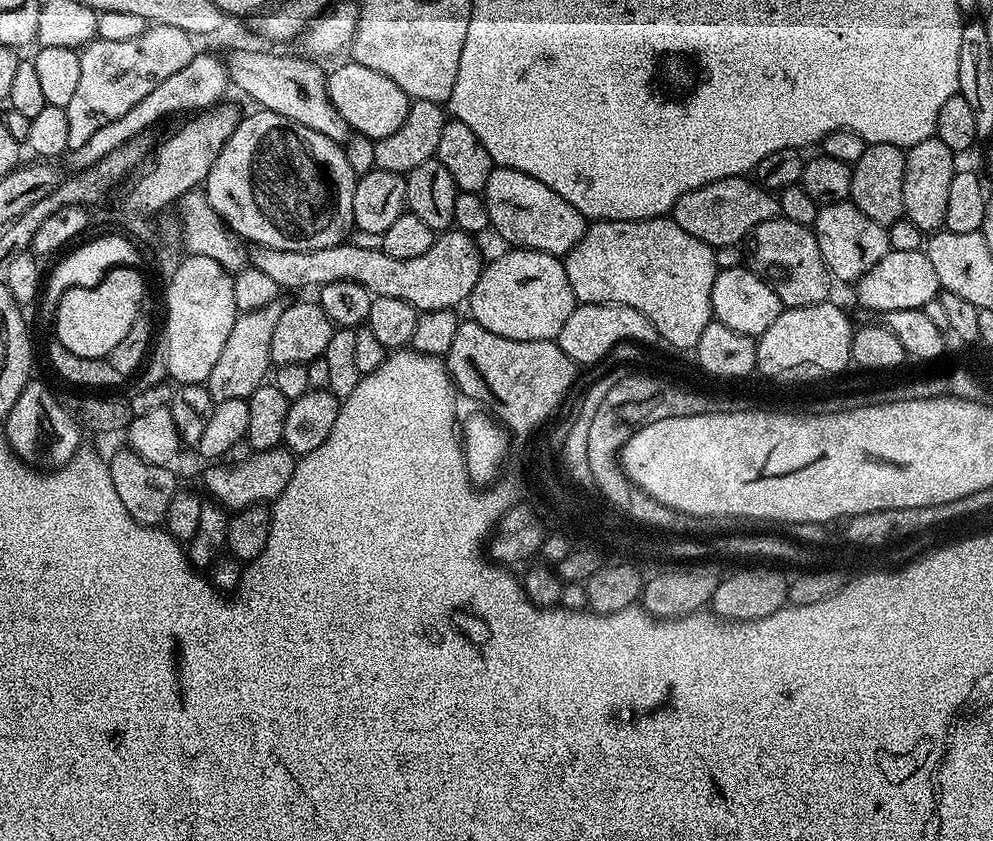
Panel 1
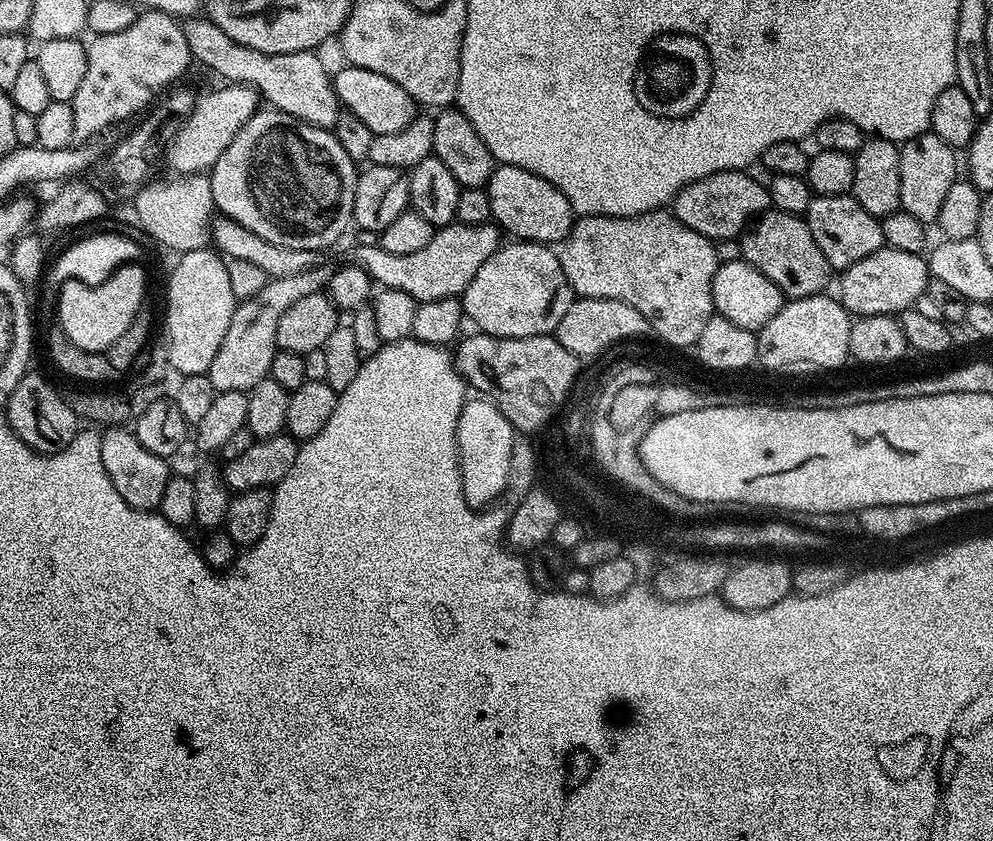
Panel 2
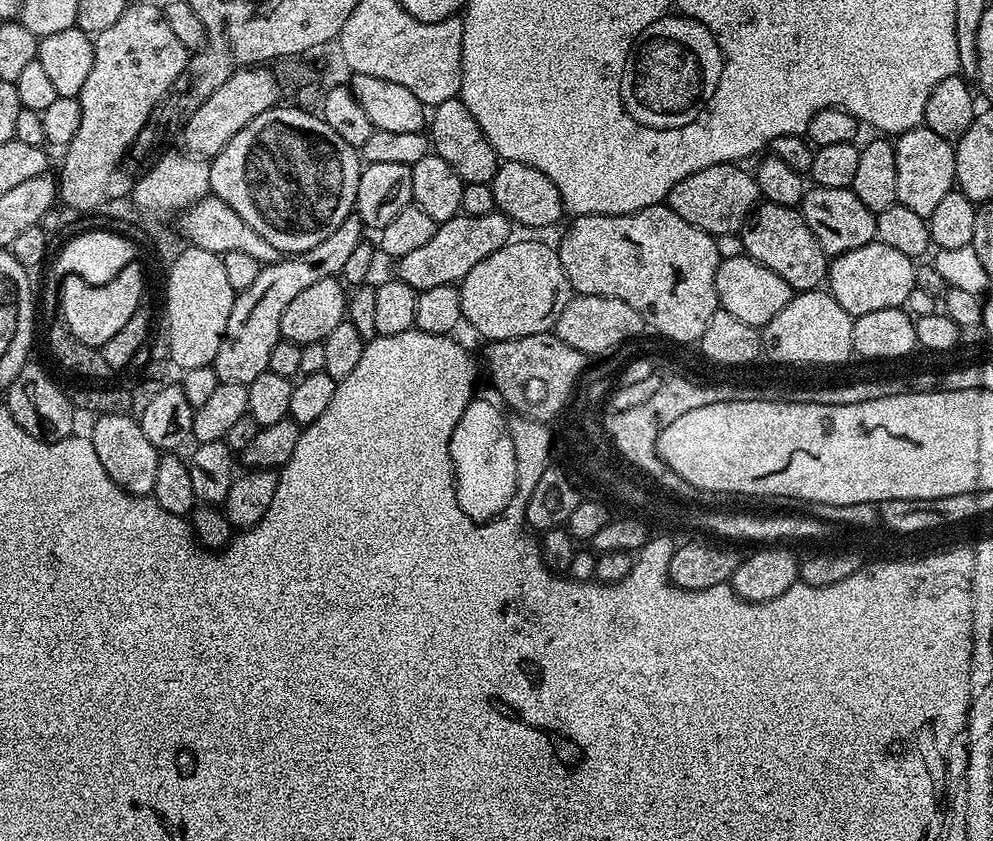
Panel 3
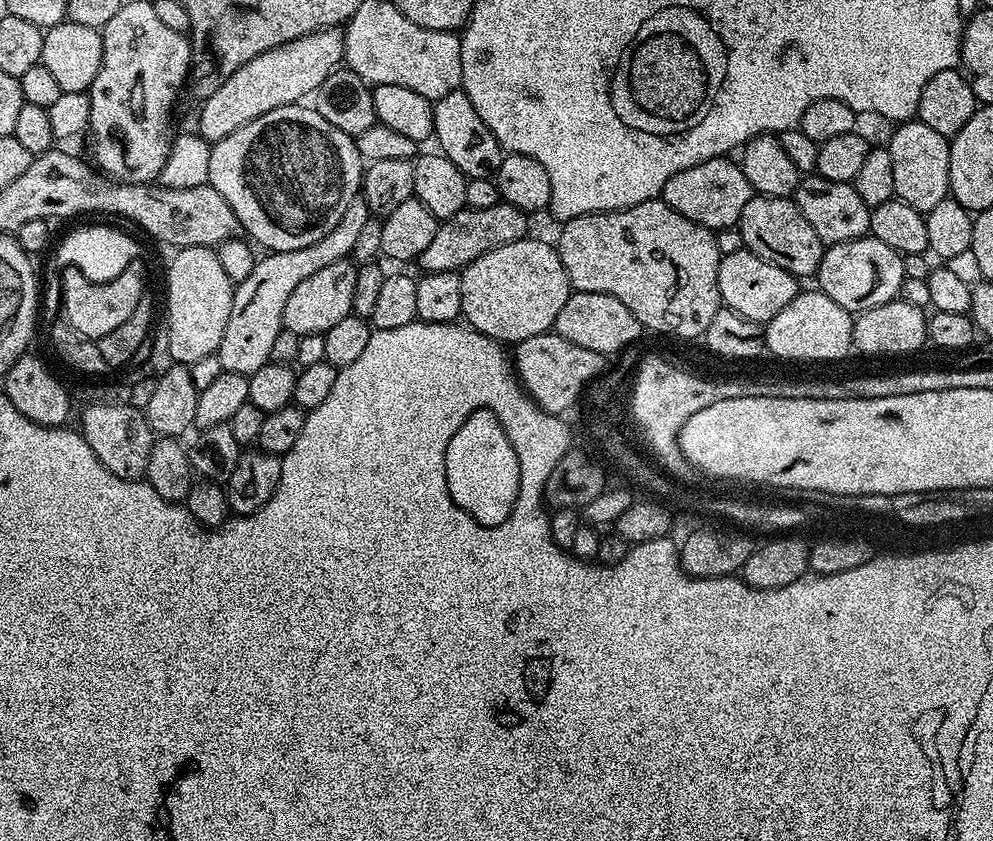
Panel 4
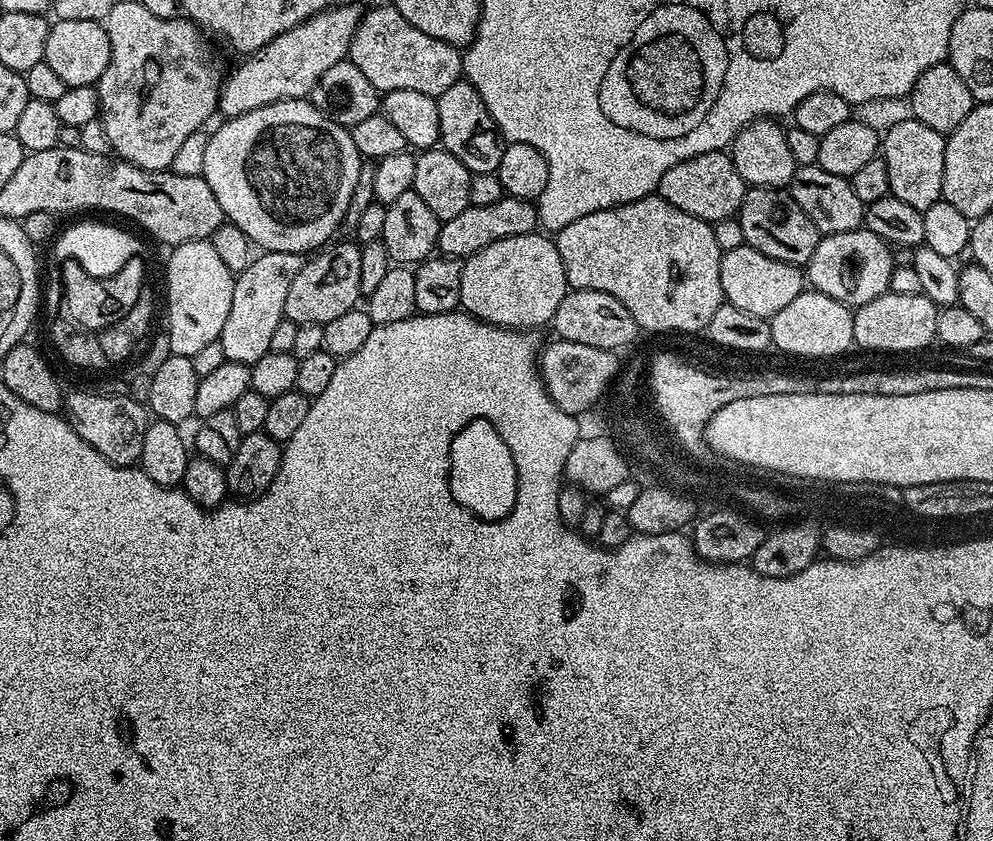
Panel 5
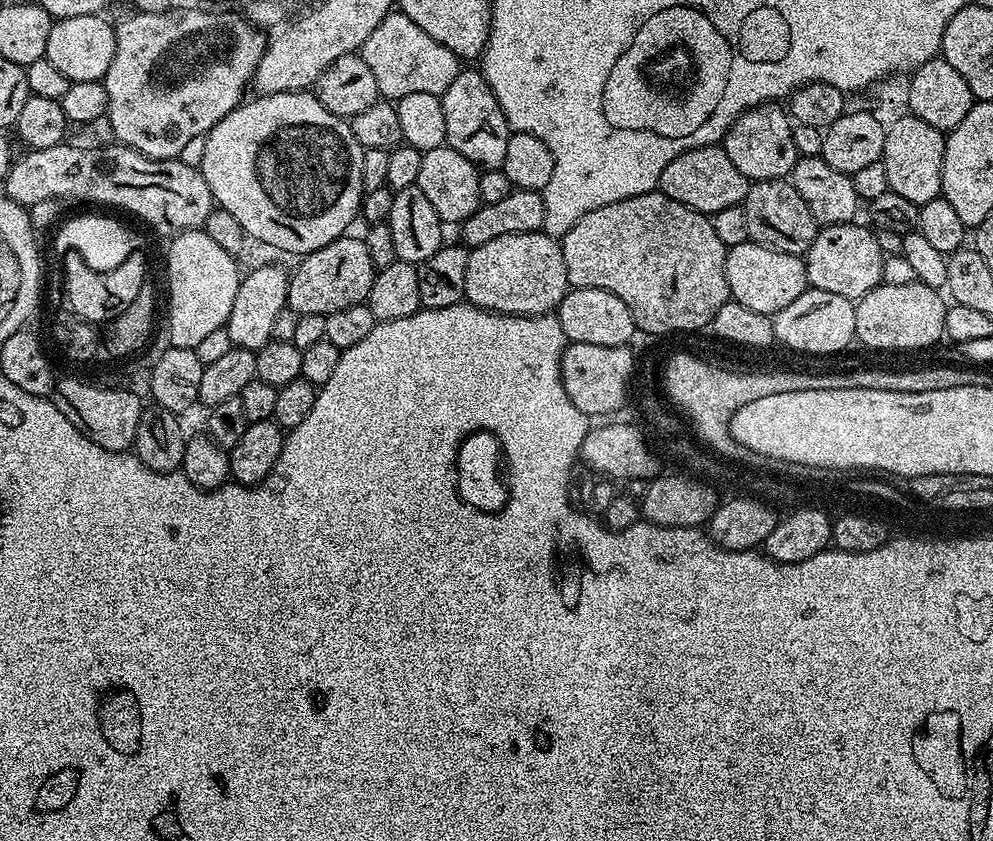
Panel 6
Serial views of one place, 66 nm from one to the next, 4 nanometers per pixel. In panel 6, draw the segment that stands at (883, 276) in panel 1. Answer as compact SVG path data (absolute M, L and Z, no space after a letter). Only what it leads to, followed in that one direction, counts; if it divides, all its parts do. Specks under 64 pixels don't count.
M860 222L823 225L804 256L809 285L830 290L830 294L842 294L842 298L853 302L877 288L882 283L885 255L878 246L875 231L868 228L863 228Z

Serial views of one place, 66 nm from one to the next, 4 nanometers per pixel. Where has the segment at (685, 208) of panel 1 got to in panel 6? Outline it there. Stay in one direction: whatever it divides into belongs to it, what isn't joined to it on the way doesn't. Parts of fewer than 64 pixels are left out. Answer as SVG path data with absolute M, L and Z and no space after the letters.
M711 144L678 154L678 158L674 158L674 162L670 162L666 170L662 170L658 188L670 198L674 198L674 202L690 206L690 210L711 214L718 210L726 210L726 206L743 205L749 183L750 181L738 170L738 166L730 162L723 147Z

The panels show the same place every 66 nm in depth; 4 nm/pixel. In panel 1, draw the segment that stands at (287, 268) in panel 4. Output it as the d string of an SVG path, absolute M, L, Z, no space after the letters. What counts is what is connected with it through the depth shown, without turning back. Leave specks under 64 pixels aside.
M274 303L261 310L237 315L234 328L226 340L225 349L222 350L217 365L210 370L210 377L204 383L205 388L210 390L213 403L230 401L232 398L247 399L249 394L267 379L266 372L272 364L270 341L282 312L283 307L279 303Z

